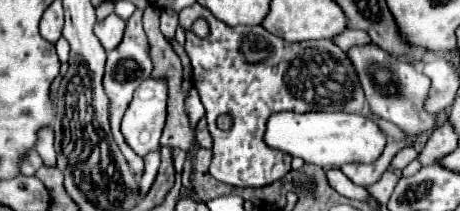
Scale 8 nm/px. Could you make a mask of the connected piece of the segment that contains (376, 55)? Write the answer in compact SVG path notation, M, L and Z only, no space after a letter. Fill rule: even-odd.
M377 45L353 47L347 51L347 55L357 69L357 75L365 91L365 99L369 103L369 111L373 115L395 123L401 131L409 135L421 135L425 131L435 129L437 115L425 111L427 91L431 87L431 79L427 79L427 75L419 73L415 67L407 63L397 61L395 57L391 57L387 51L379 49Z

